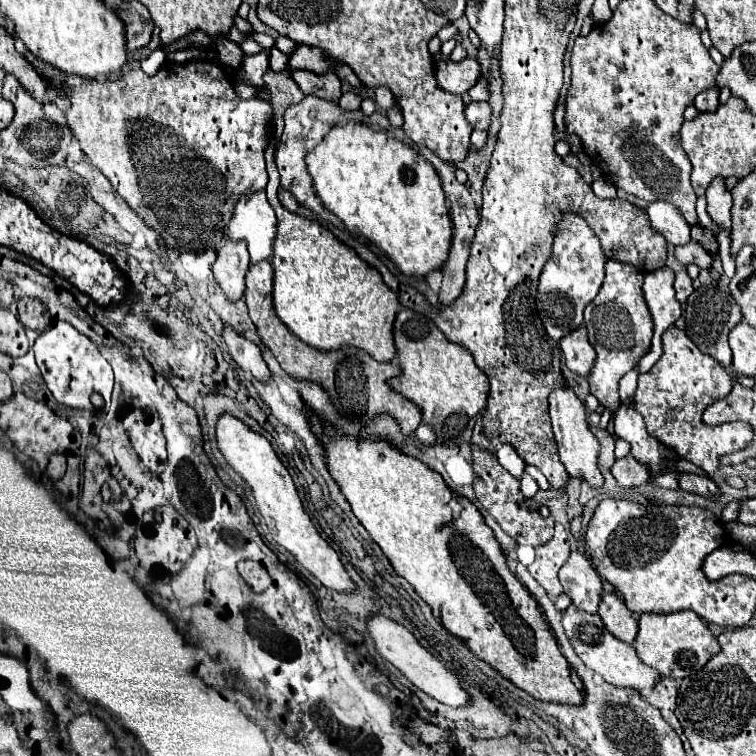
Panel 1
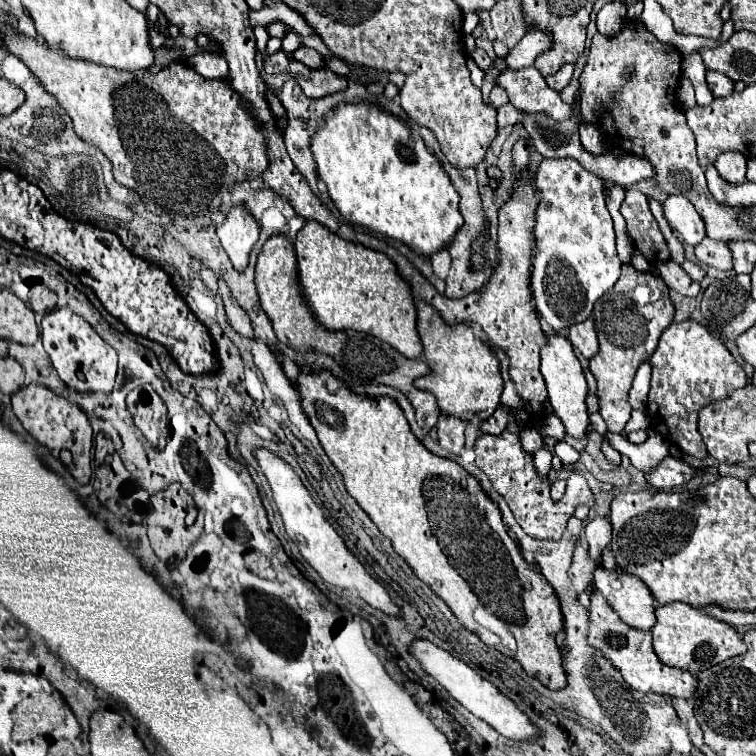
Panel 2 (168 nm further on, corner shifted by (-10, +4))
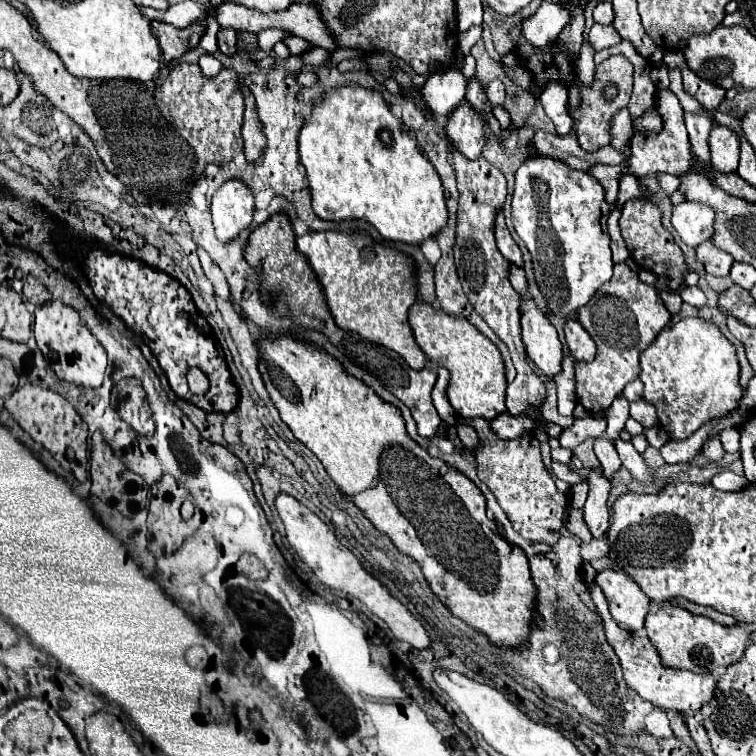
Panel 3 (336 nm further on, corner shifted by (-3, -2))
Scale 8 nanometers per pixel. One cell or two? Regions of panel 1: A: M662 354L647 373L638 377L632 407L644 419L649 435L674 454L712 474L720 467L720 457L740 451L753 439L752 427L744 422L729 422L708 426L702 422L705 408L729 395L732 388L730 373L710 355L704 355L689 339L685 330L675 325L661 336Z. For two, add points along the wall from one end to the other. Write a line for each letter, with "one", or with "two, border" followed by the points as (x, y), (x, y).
A: one

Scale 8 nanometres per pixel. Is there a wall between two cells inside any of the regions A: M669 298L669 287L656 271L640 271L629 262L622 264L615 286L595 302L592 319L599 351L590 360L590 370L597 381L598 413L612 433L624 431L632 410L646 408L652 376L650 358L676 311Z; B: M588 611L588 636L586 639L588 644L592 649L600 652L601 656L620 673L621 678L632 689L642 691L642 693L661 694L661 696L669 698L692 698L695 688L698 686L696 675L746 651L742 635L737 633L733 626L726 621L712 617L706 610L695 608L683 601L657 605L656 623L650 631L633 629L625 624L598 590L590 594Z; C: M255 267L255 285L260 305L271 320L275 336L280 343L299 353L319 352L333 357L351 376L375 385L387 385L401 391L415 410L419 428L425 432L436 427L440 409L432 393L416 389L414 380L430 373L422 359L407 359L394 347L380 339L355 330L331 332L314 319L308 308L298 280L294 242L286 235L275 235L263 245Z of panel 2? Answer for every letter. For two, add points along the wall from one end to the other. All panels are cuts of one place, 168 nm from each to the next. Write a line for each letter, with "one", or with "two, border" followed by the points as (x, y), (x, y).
A: two, border (649, 360), (645, 360), (636, 369), (627, 400), (632, 409)
B: two, border (650, 631), (652, 648), (662, 662), (688, 670), (695, 675)
C: one

